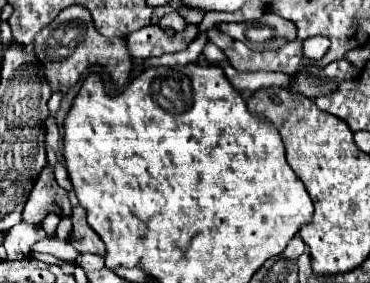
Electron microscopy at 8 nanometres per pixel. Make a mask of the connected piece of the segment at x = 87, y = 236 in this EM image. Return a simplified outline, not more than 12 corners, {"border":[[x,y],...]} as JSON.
{"border":[[74,207],[70,243],[80,253],[106,249],[100,235],[88,225],[86,211]]}

